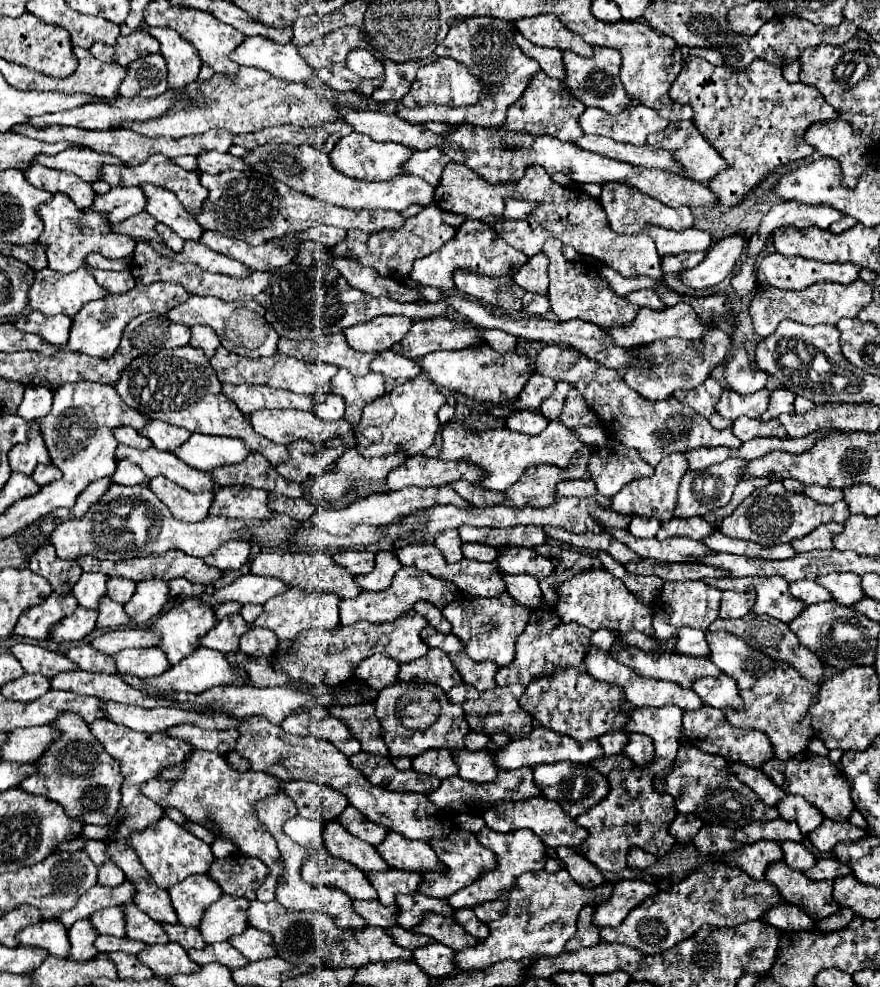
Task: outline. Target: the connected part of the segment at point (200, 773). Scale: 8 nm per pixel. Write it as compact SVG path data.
M194 749L188 761L184 763L184 771L178 779L172 781L152 779L146 781L140 789L146 797L156 801L164 809L176 807L184 813L188 821L210 825L208 829L212 833L216 835L220 833L222 837L228 837L242 855L260 859L270 869L270 873L259 887L257 898L264 902L275 900L277 882L280 875L284 873L284 861L280 857L274 837L268 833L268 829L264 829L264 825L260 825L254 805L264 797L272 797L280 791L280 781L276 777L270 777L266 773L250 773L250 771L236 773L228 765L224 755Z

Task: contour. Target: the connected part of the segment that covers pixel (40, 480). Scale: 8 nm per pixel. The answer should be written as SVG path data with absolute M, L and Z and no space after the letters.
M38 465L36 471L34 471L34 475L32 475L32 479L34 479L40 487L44 487L44 485L48 485L48 483L52 483L52 481L58 481L60 477L62 477L62 473L60 473L60 469L54 467L54 465Z

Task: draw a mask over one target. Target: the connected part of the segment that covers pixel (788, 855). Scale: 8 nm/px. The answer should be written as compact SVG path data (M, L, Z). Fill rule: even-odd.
M784 841L784 843L780 843L780 847L784 849L782 861L784 861L790 869L804 871L804 869L808 869L808 867L812 867L812 865L816 863L816 857L814 857L802 843Z

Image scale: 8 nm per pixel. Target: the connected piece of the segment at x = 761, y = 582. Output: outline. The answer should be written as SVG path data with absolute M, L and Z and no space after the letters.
M756 577L756 579L716 579L716 581L704 581L706 585L712 585L720 591L734 589L734 591L752 591L756 595L756 603L752 607L754 613L772 615L774 619L780 619L784 623L790 623L806 605L792 597L788 593L788 581L784 577Z

